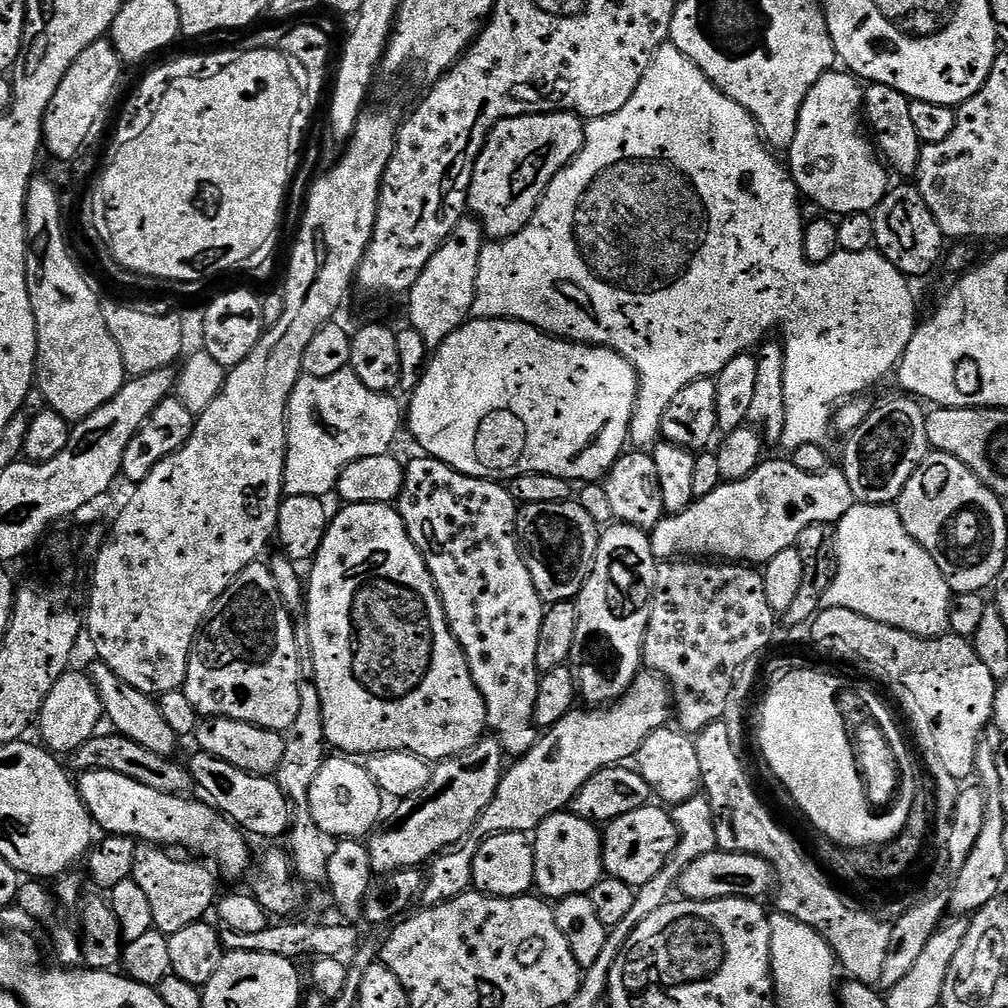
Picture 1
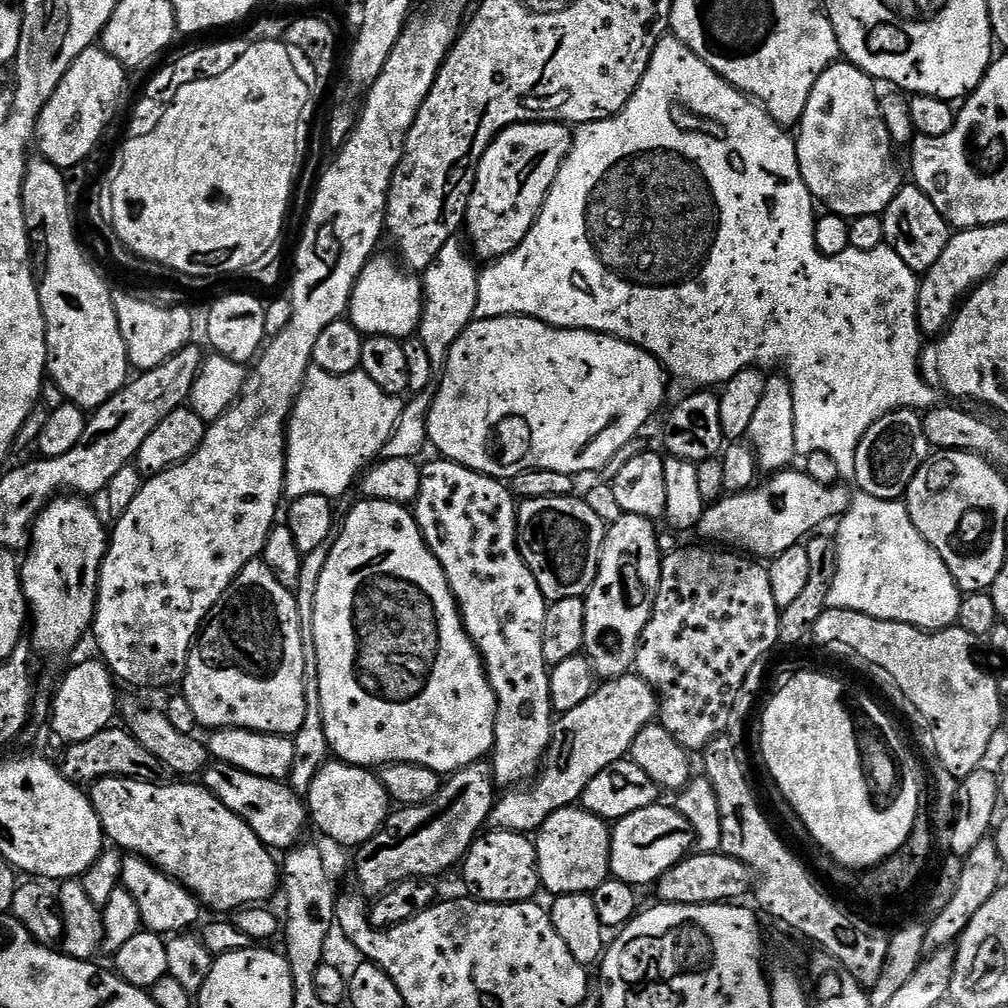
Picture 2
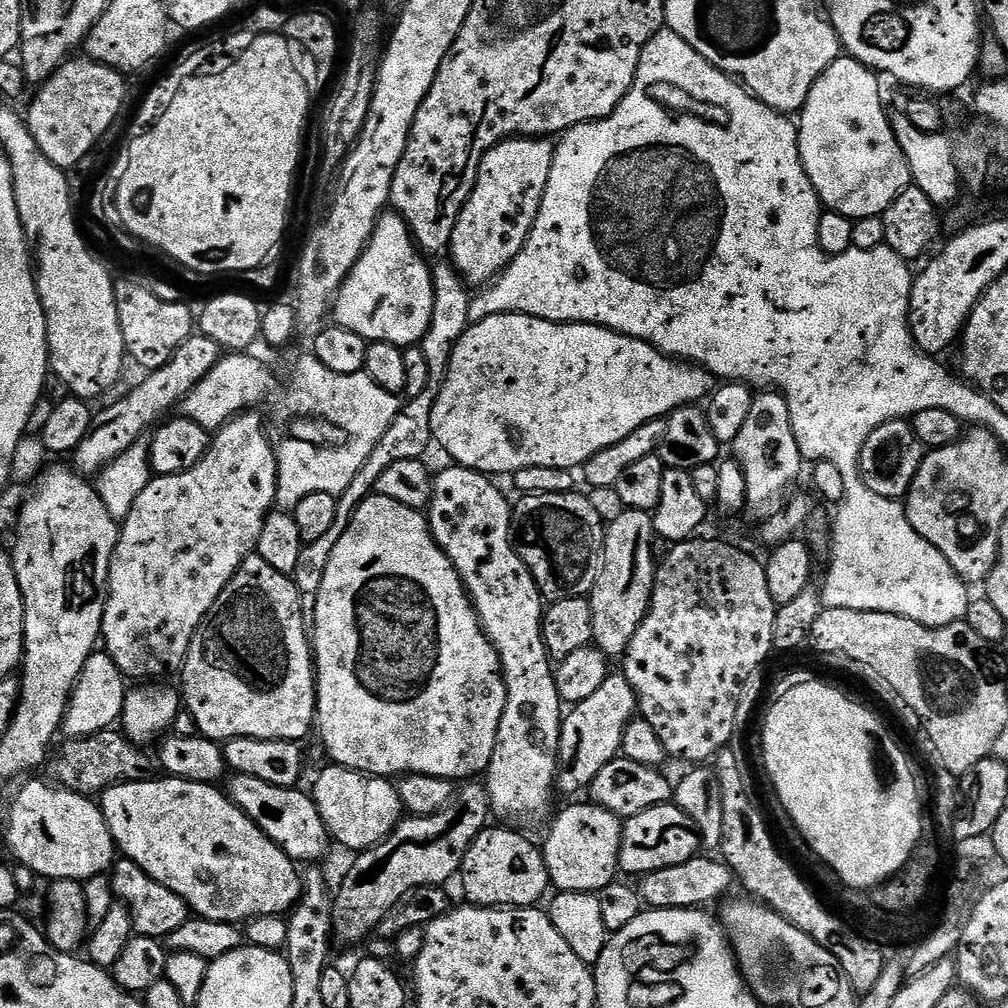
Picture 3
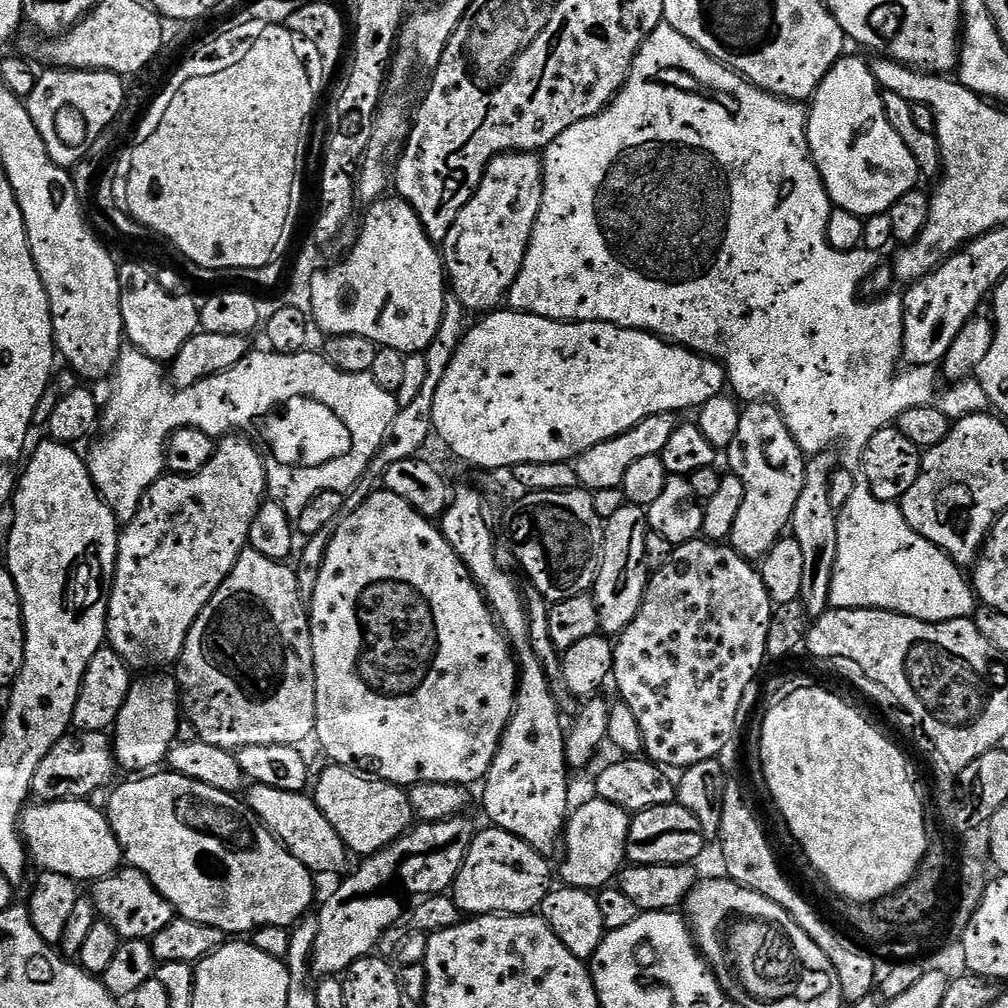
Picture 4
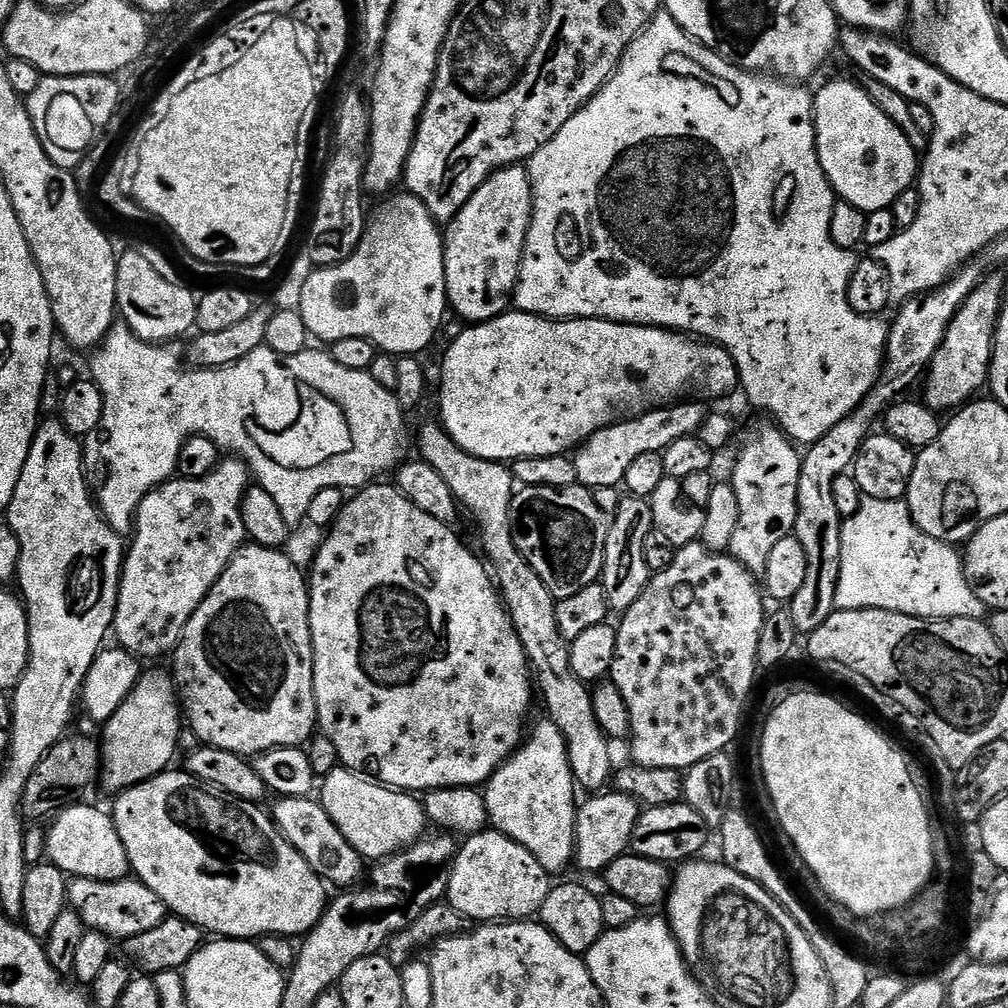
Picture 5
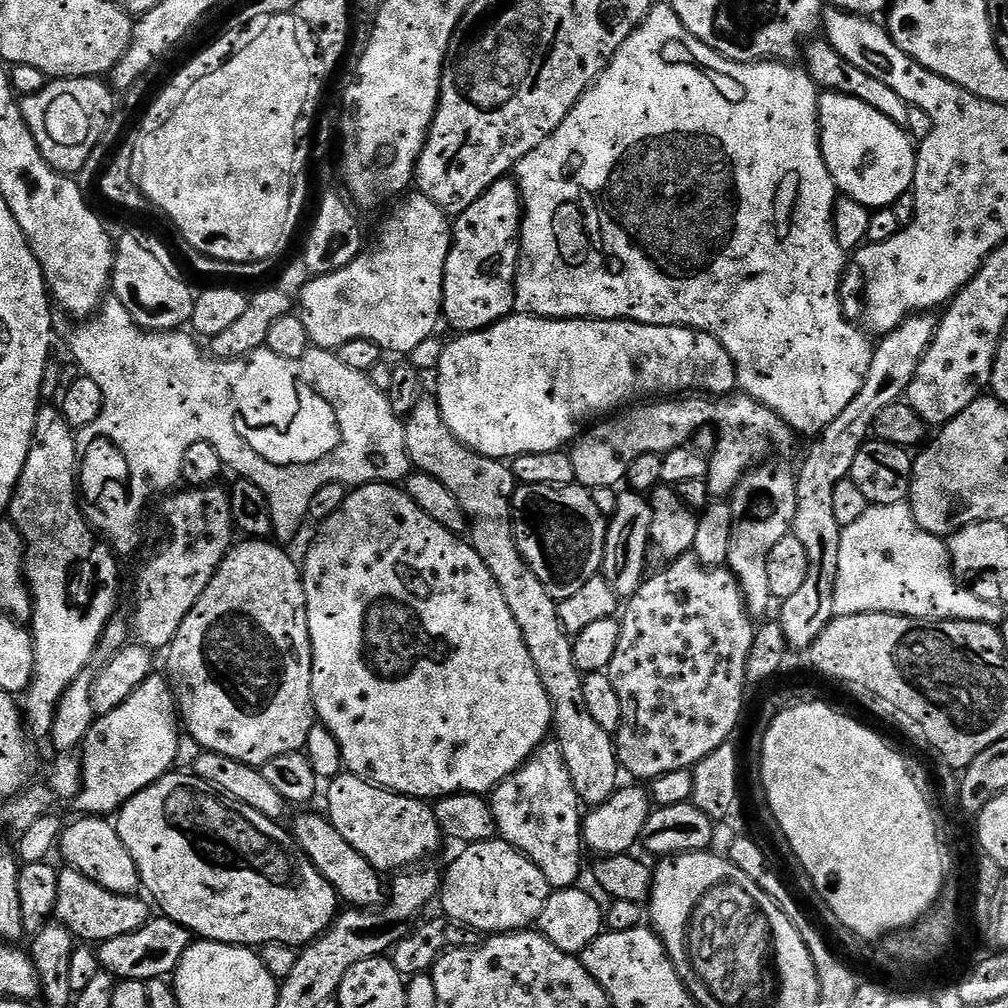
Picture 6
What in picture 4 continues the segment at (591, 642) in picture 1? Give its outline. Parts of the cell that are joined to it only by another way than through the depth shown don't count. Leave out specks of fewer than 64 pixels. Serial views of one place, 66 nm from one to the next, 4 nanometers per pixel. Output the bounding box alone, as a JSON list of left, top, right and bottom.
[594,503,650,638]

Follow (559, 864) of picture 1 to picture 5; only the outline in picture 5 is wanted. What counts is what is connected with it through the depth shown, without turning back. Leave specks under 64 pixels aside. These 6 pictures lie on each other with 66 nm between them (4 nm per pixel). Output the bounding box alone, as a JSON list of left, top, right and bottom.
[574,790,642,873]

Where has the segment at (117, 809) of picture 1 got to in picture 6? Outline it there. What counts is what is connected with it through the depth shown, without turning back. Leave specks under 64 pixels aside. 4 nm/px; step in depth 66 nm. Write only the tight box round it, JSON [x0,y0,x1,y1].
[114,774,342,946]

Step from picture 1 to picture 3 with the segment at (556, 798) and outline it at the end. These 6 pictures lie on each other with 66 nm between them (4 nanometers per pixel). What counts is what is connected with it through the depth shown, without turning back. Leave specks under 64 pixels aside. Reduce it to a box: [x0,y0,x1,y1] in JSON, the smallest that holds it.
[556,674,637,793]

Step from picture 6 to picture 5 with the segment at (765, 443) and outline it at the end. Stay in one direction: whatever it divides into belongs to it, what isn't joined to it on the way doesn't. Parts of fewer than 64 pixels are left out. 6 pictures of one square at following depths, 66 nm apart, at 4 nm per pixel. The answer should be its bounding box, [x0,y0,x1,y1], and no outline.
[575,401,707,490]

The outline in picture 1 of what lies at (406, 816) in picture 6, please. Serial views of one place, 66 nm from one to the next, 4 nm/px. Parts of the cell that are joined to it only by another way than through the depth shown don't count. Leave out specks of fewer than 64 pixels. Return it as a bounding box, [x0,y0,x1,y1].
[308,754,386,841]

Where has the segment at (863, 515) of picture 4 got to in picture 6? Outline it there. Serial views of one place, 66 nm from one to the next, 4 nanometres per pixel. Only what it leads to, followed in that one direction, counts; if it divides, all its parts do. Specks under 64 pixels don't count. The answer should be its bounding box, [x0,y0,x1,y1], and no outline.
[834,503,1006,626]

